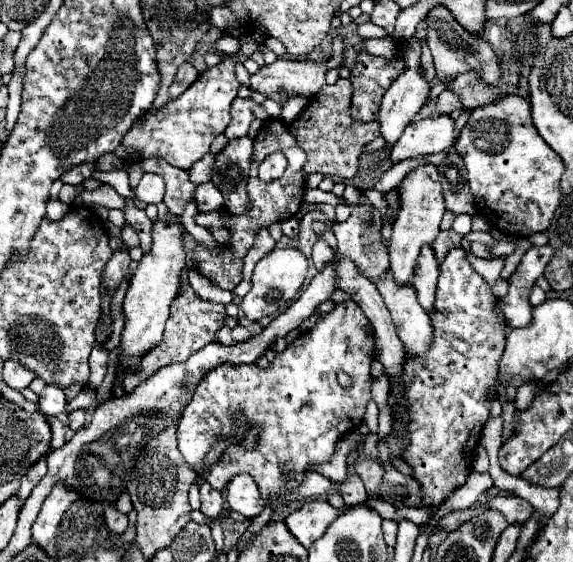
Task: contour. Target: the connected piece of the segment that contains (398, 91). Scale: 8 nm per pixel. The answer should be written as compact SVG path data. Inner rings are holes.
M424 18L417 26L416 32L412 39L406 41L404 45L404 61L406 61L406 71L390 85L390 89L384 93L384 99L382 99L382 107L380 107L380 115L378 115L378 123L380 123L380 133L386 141L384 149L386 153L390 153L392 145L398 141L398 137L402 135L404 127L414 119L414 115L422 109L422 105L426 103L426 97L428 97L428 83L426 79L420 75L420 45L418 41L424 39L427 34L426 18Z

